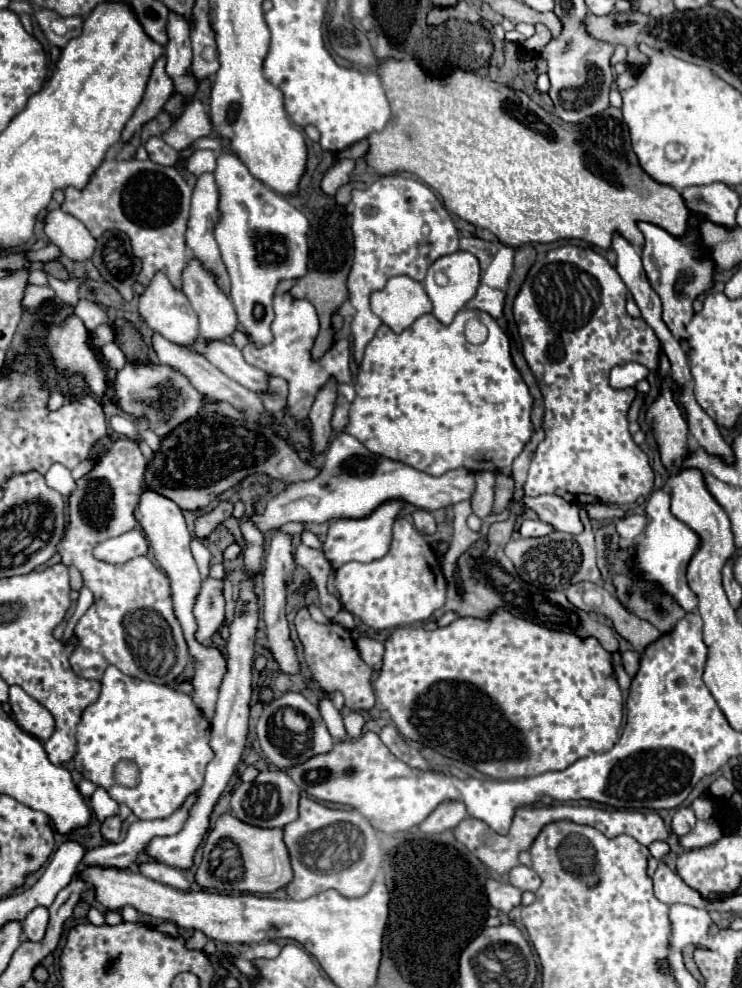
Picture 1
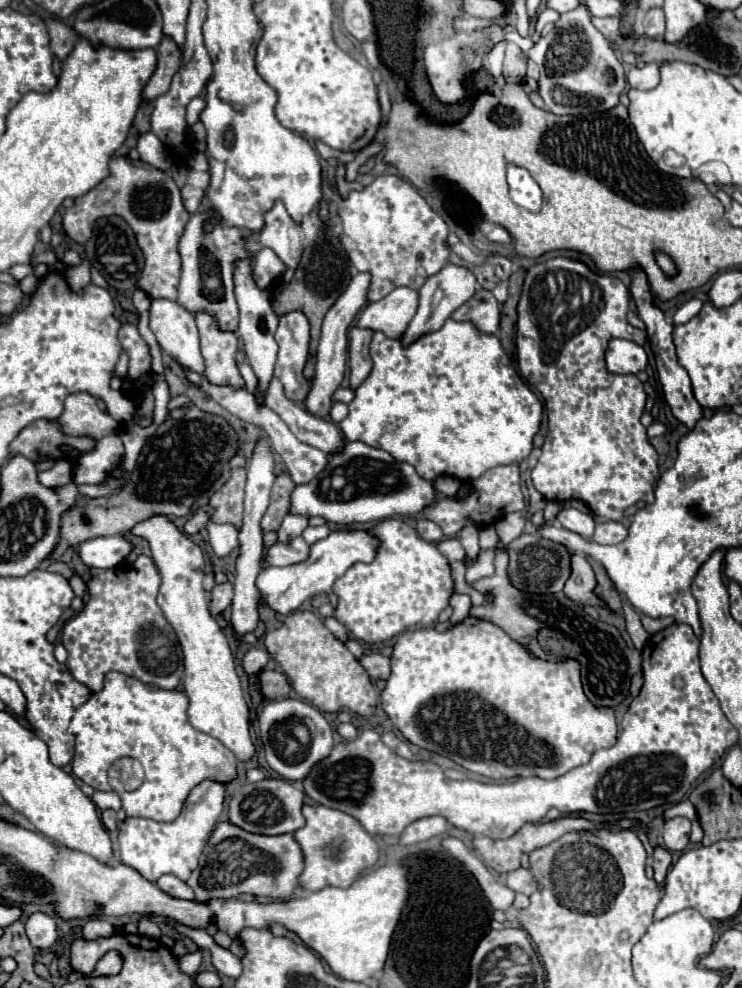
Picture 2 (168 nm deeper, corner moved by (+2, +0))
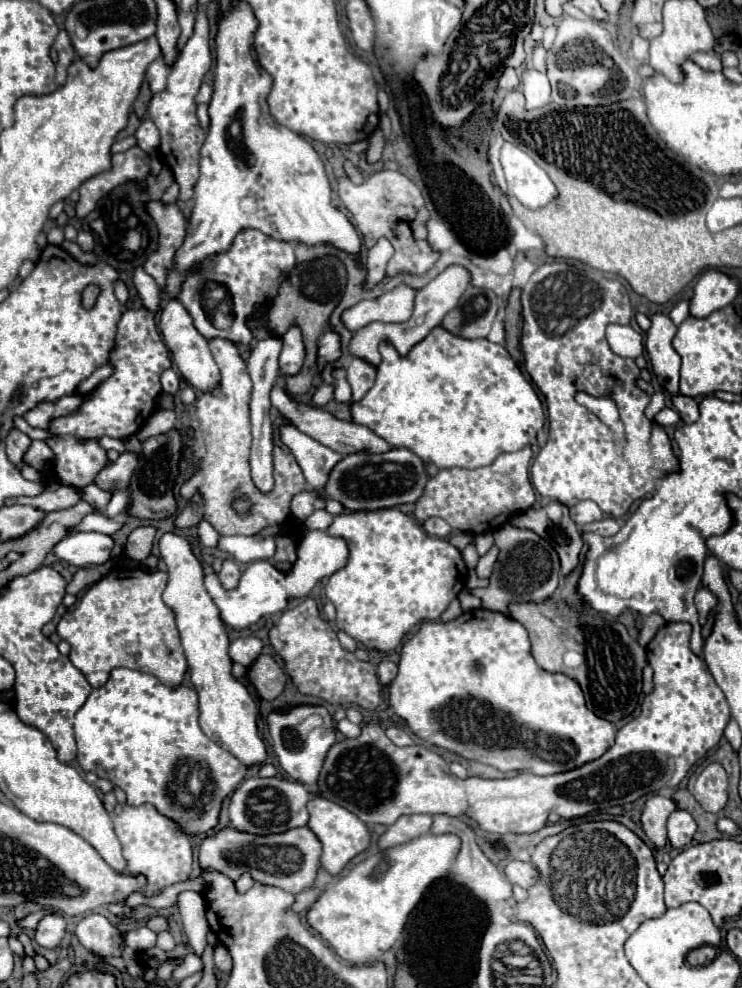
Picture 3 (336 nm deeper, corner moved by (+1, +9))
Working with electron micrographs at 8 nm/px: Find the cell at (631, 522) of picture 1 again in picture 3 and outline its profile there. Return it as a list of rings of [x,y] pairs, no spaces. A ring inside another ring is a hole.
[[[603,518],[599,522],[591,522],[591,524],[585,524],[581,530],[583,532],[595,532],[599,536],[613,536],[615,532],[619,532],[619,522],[615,518]]]

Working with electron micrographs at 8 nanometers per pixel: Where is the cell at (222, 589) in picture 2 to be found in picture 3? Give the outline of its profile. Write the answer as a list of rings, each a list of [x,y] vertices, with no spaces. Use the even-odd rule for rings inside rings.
[[[225,560],[225,562],[223,562],[223,568],[221,568],[221,572],[219,572],[221,584],[223,584],[225,588],[235,588],[235,584],[239,582],[239,576],[241,576],[239,566],[237,566],[233,560]]]

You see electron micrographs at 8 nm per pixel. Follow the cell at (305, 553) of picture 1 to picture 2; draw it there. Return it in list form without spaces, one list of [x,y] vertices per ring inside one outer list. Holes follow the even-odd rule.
[[[296,537],[290,543],[274,543],[268,549],[268,563],[276,565],[276,567],[284,567],[284,565],[294,565],[294,563],[302,563],[308,559],[310,547],[306,545],[306,541],[302,541],[302,537]]]

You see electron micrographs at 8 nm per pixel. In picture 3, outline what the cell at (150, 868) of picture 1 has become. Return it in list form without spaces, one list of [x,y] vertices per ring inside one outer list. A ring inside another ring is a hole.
[[[183,892],[179,894],[179,912],[183,918],[183,926],[185,926],[185,934],[189,940],[189,946],[193,948],[195,956],[203,956],[203,950],[207,946],[207,932],[209,932],[209,924],[205,918],[205,900],[201,894],[197,892]]]

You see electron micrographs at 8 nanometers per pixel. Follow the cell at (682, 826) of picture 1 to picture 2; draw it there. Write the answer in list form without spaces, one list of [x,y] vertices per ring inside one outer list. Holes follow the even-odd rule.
[[[672,817],[664,825],[664,843],[670,851],[682,851],[688,847],[690,821],[686,817]]]

